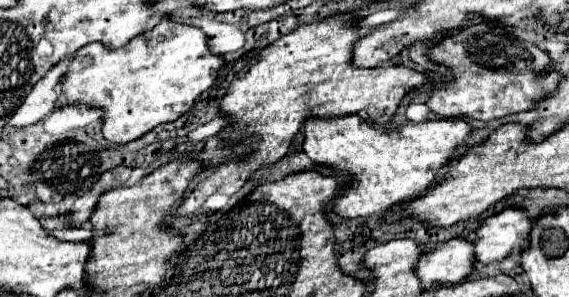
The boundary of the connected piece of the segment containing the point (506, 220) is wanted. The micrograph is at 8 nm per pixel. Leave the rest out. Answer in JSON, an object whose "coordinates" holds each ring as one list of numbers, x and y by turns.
{"coordinates":[[515,206,505,208,499,214,489,216,477,228,475,258,477,262,501,262,515,250,525,250,529,246,531,218,527,208]]}

